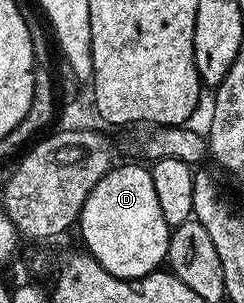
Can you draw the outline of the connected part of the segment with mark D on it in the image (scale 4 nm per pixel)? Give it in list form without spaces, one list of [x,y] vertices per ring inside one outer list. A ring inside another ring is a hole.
[[[120,162],[109,169],[90,190],[80,212],[79,228],[88,255],[123,280],[141,280],[167,261],[170,229],[158,206],[152,173],[140,164]]]

